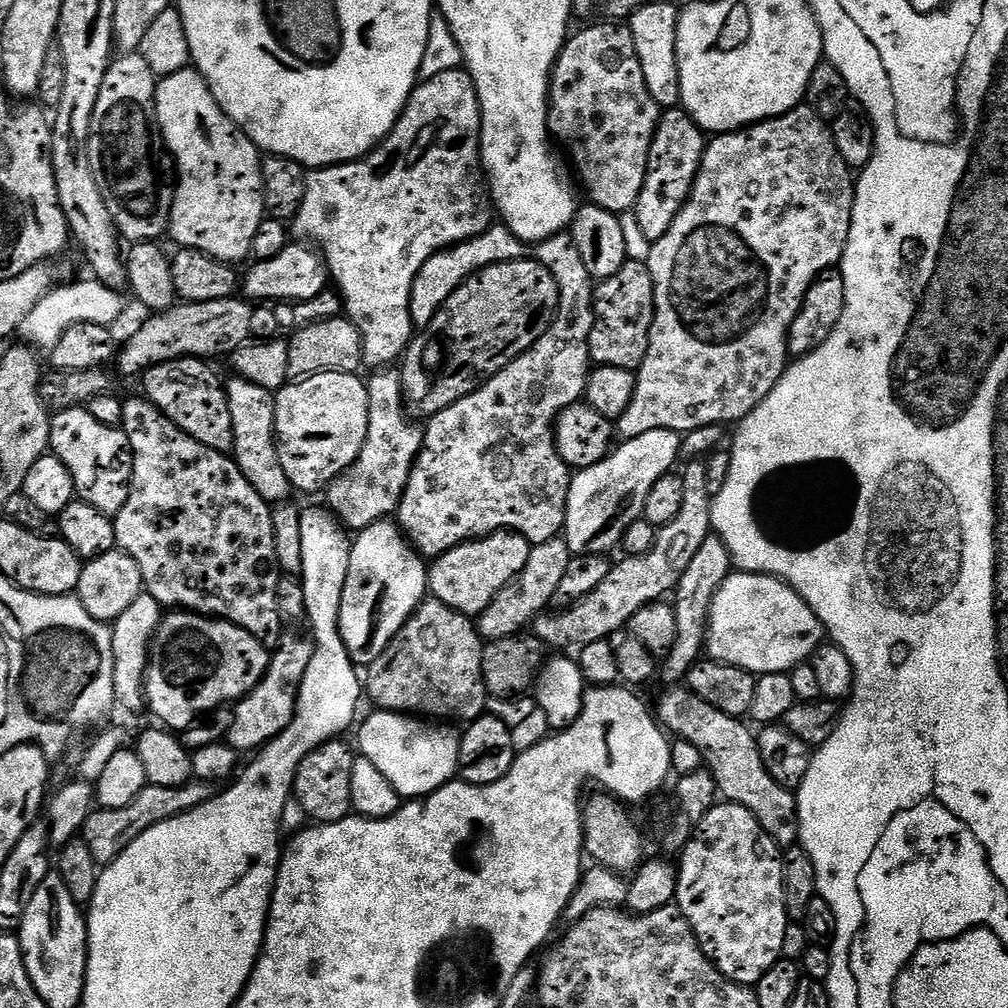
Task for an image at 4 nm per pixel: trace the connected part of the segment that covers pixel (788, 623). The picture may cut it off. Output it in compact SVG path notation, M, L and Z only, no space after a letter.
M736 570L726 578L726 582L722 582L712 603L708 619L706 652L719 664L729 664L753 674L791 673L799 664L809 663L816 647L825 643L825 640L824 623L816 617L814 610L810 610L808 603L789 584L778 579L777 576Z

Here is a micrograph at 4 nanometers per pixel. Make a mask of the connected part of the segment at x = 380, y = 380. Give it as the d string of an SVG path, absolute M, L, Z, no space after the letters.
M380 370L373 376L376 377L367 381L366 442L356 461L341 476L335 476L326 489L327 507L348 530L369 528L379 520L389 519L399 509L416 455L424 447L424 428L404 409L399 371Z

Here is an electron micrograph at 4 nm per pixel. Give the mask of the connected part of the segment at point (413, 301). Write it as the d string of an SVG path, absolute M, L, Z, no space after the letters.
M496 222L474 238L445 248L443 252L435 252L422 266L422 270L418 270L410 290L410 318L413 325L417 329L426 327L434 314L438 314L441 306L451 298L454 290L458 290L458 286L462 286L474 270L489 268L491 264L501 264L507 260L523 260L529 255L528 248L529 245L518 239L503 223Z

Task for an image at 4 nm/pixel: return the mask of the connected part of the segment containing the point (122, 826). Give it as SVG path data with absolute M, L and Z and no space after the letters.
M192 778L188 783L180 786L158 786L149 783L148 787L142 790L142 794L134 798L130 806L125 808L97 807L92 811L84 824L82 839L86 842L86 846L90 846L90 854L94 854L96 863L107 866L118 858L118 854L122 854L122 850L126 850L126 846L130 846L130 842L134 842L134 838L138 838L138 834L150 830L150 826L158 822L194 810L199 804L205 804L212 799L213 795L213 785L206 780Z

